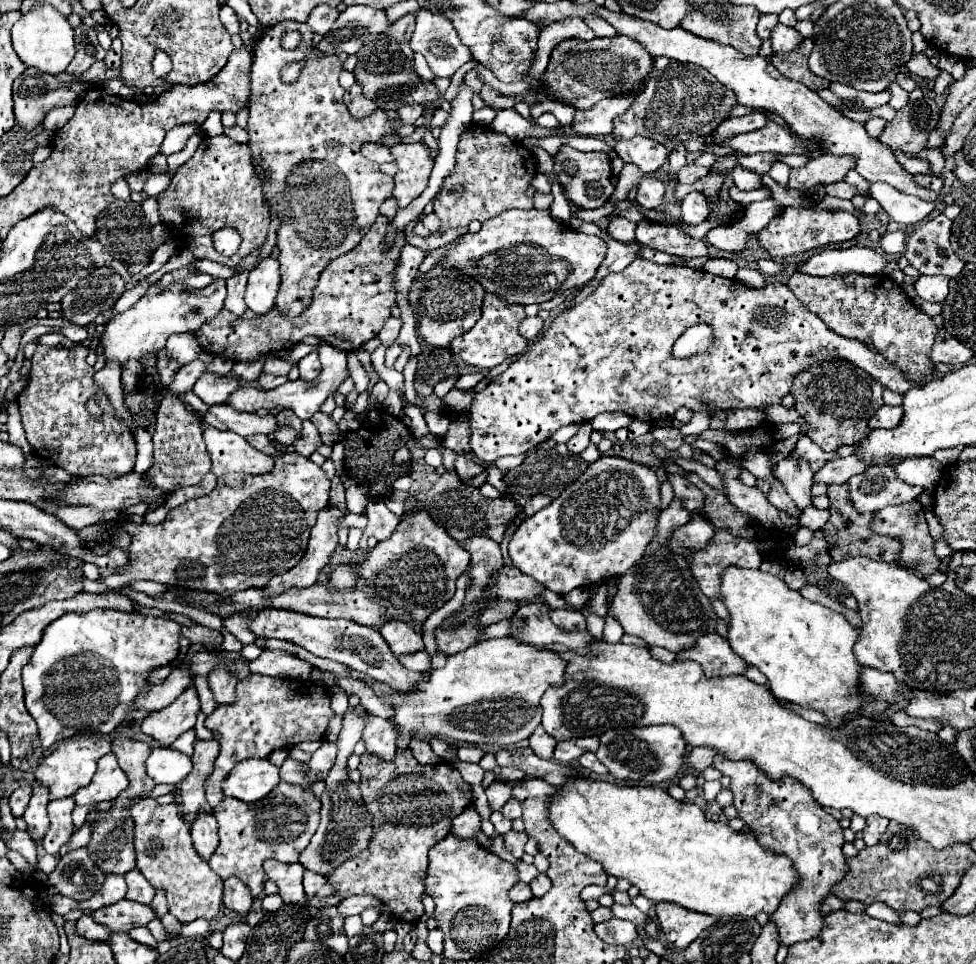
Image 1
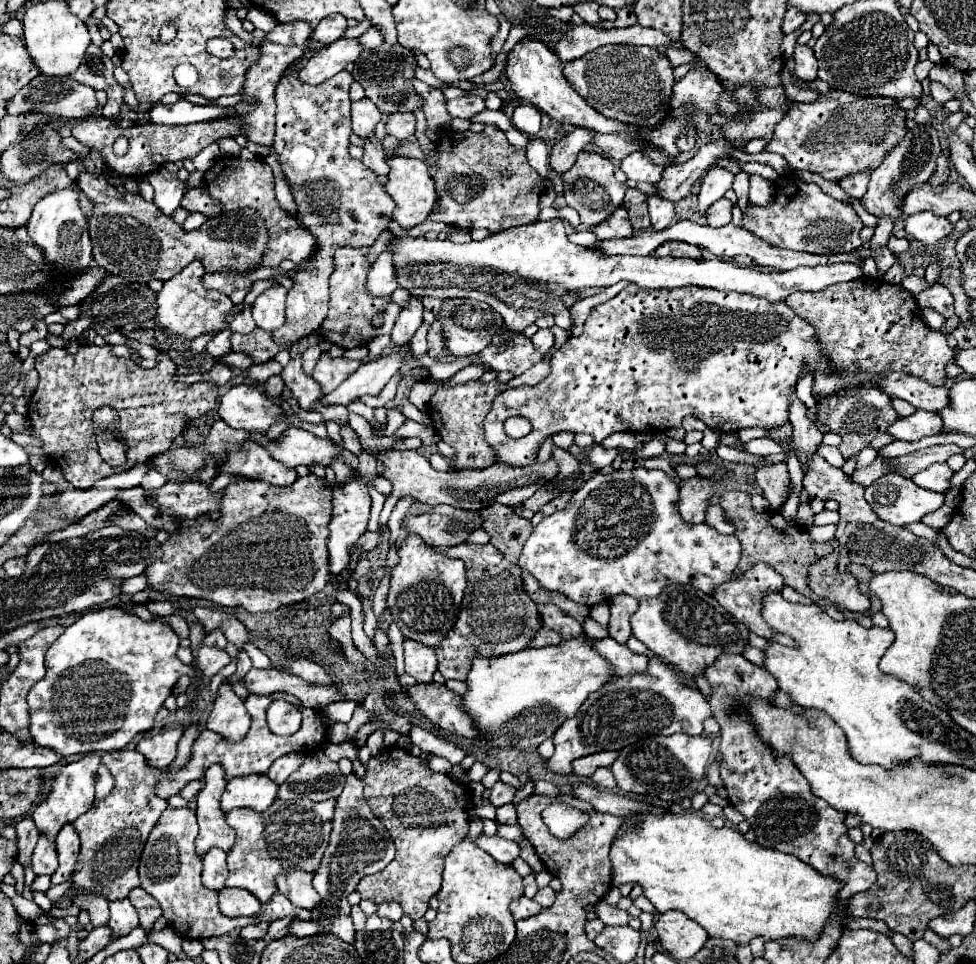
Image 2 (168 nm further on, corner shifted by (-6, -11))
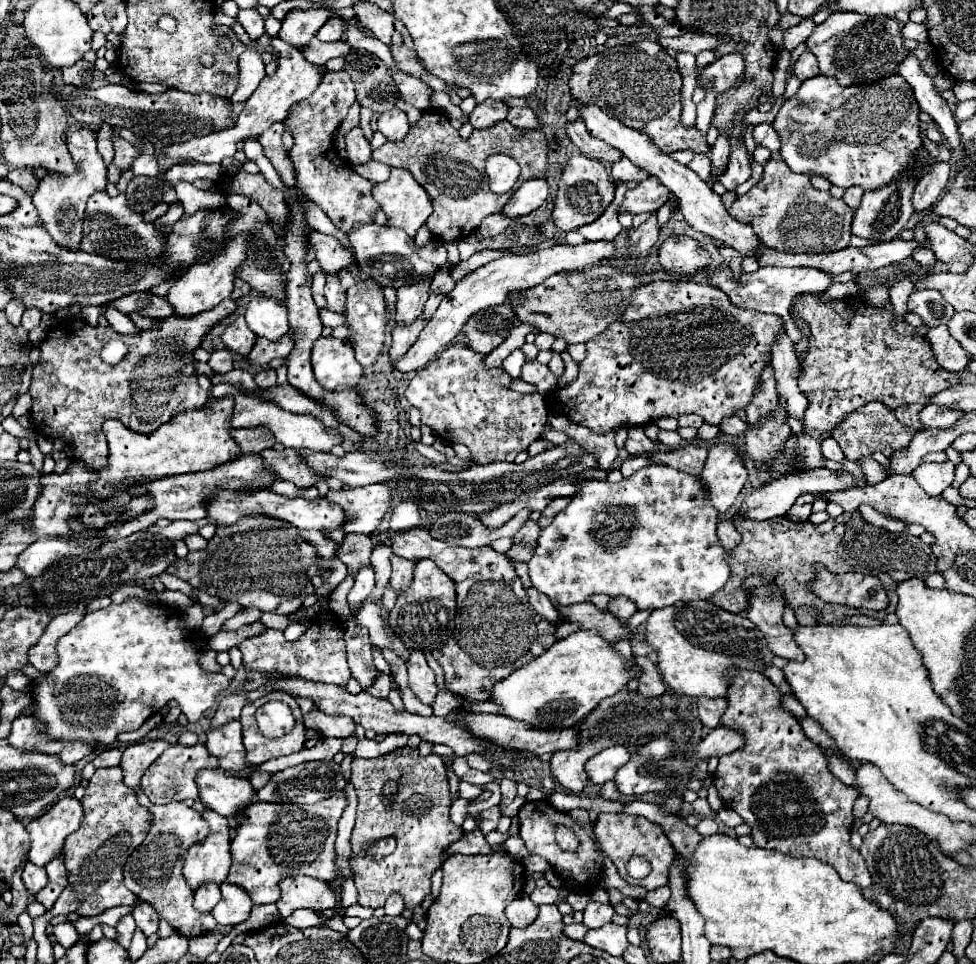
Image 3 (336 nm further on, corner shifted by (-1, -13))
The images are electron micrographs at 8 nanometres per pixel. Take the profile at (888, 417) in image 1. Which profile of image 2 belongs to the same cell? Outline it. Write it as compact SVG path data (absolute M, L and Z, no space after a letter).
M918 410L916 414L912 414L908 418L900 418L896 424L892 424L888 428L888 434L894 436L896 440L914 442L914 440L926 438L926 436L938 434L942 426L944 426L944 422L940 420L938 412Z

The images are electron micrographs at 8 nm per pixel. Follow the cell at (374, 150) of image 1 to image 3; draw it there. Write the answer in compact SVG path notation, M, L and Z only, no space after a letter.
M357 126L353 128L347 136L345 136L345 144L347 144L347 154L349 154L349 162L359 166L359 164L367 164L371 162L371 144L369 140L363 136L363 130Z

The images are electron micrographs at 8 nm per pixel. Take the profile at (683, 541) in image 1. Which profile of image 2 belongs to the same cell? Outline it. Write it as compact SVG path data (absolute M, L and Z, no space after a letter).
M634 468L630 472L622 472L622 470L614 470L612 474L594 474L590 480L586 480L572 496L570 504L564 508L564 510L558 510L554 512L552 516L546 516L532 532L532 536L528 538L528 542L524 544L524 550L520 554L520 562L518 566L528 570L538 582L542 588L546 590L554 590L554 592L562 592L564 596L568 596L570 600L574 602L582 602L582 604L588 604L588 606L594 606L602 600L610 600L612 596L616 594L628 594L628 596L634 596L636 600L642 600L642 598L654 598L654 596L660 596L660 592L670 586L670 584L690 584L698 590L702 590L704 594L712 594L714 588L718 588L720 584L724 584L736 570L738 562L740 562L740 542L736 536L726 536L726 534L720 534L716 530L712 530L712 526L708 524L686 524L680 516L680 510L678 510L678 496L680 492L680 486L664 472L664 470L646 470L646 468Z

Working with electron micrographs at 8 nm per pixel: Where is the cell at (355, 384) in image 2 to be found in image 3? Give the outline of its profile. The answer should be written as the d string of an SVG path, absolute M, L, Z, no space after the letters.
M421 316L411 326L395 326L393 328L393 344L389 348L389 364L391 366L407 354L407 350L411 348L411 344L415 344L415 340L423 328L425 328L425 322Z

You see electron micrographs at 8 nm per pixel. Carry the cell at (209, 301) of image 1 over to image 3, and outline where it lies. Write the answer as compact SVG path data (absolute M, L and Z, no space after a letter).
M237 236L233 238L233 242L229 242L229 246L225 248L223 254L219 254L217 258L213 258L213 262L207 264L193 264L185 274L181 274L169 288L165 300L173 306L173 314L179 318L193 318L201 312L207 312L211 308L215 308L217 304L221 304L223 300L229 298L231 290L233 290L233 272L239 264L243 264L245 258L245 242L247 236Z

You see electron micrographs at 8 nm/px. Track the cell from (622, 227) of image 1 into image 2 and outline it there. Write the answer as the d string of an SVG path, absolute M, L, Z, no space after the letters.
M624 206L616 208L616 212L612 216L608 216L608 220L604 220L604 224L596 224L596 228L590 228L590 232L594 232L598 238L624 238L624 236L630 236L634 230L632 230L632 224L628 220L628 212Z

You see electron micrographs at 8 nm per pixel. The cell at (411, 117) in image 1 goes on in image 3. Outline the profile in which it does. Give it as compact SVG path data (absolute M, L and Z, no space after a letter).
M391 108L389 112L381 114L379 120L377 120L377 126L379 126L379 132L391 142L401 140L411 128L409 122L407 122L407 114L399 108Z

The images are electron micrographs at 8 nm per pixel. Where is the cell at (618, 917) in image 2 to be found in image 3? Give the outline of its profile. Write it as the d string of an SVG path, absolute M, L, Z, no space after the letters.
M589 902L587 908L583 910L583 924L587 928L601 928L611 922L615 910L611 904L599 904L599 902Z

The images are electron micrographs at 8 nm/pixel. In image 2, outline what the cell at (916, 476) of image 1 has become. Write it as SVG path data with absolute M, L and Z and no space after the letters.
M932 464L924 470L920 470L918 474L912 476L912 480L916 484L920 484L922 488L926 490L932 490L932 492L946 492L950 488L950 478L952 478L952 470L948 464Z

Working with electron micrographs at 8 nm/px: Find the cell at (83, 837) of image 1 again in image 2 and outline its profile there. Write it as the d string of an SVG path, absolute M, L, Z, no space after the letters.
M72 876L68 879L68 881L52 886L47 892L46 895L50 899L51 902L55 902L61 897L63 897L69 890L72 884Z

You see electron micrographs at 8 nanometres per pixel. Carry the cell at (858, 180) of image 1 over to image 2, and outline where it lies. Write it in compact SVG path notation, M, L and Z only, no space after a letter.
M878 218L878 228L876 228L876 232L874 232L872 240L870 240L870 250L874 252L874 256L878 254L878 248L886 246L890 234L892 234L892 220Z

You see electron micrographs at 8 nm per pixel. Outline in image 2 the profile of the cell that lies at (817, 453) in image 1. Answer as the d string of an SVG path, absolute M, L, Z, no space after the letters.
M872 447L863 449L857 457L856 468L862 468L873 462L877 456L878 451Z

